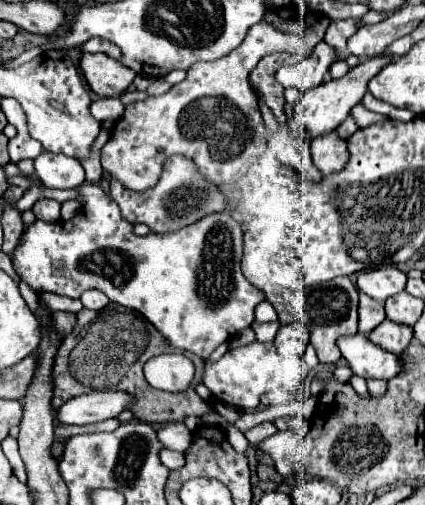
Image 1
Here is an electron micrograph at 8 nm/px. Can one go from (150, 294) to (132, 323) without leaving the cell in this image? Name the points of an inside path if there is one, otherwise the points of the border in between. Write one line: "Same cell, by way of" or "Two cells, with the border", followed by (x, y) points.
Two cells, with the border (111, 303), (116, 303), (125, 306), (126, 308), (132, 309), (133, 311), (140, 313), (148, 322)

